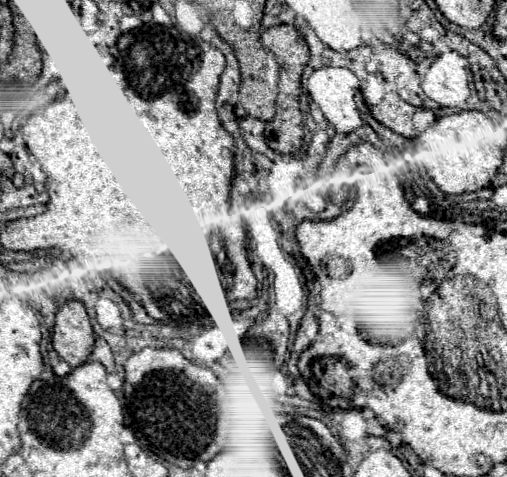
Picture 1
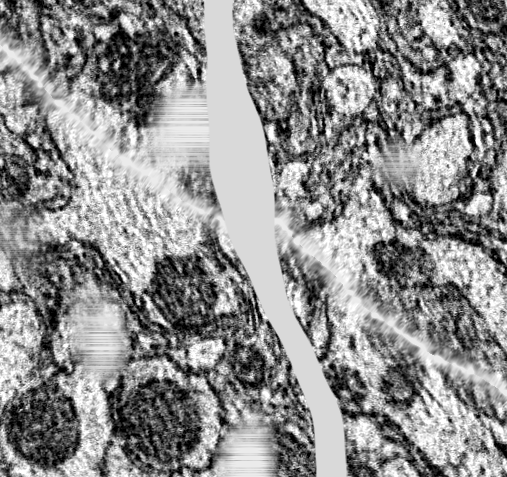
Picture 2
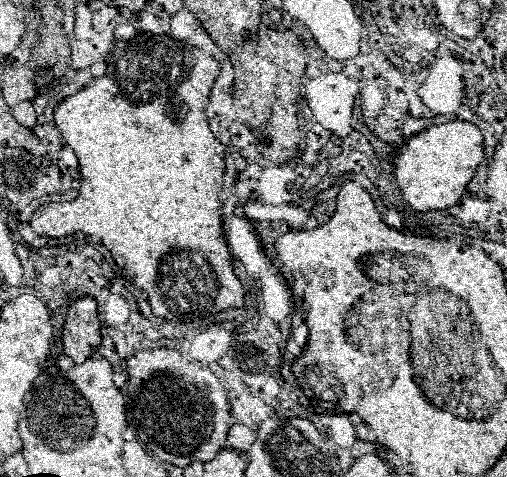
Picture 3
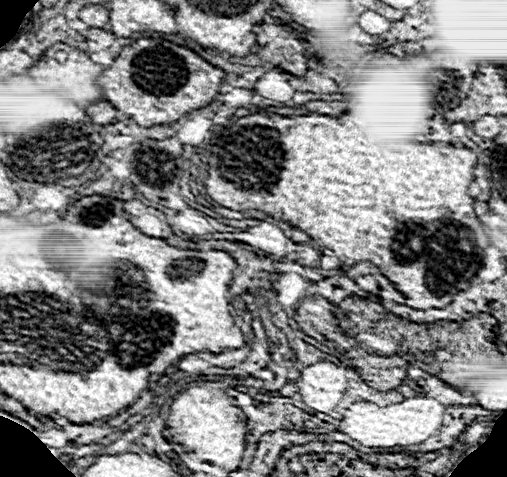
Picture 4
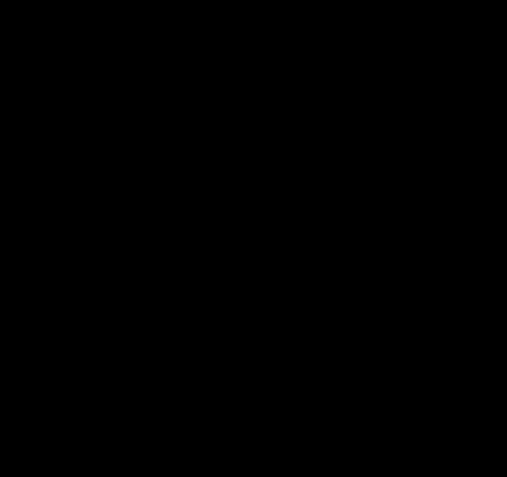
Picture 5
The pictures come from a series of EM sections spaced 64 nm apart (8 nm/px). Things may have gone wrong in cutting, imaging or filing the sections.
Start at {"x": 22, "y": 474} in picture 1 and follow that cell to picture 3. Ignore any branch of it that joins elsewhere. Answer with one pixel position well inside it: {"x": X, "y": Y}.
{"x": 14, "y": 468}

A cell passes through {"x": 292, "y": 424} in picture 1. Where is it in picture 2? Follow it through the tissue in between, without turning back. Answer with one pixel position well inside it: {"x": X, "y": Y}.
{"x": 293, "y": 468}

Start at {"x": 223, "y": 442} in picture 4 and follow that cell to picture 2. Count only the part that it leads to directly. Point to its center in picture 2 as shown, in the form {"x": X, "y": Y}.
{"x": 438, "y": 160}

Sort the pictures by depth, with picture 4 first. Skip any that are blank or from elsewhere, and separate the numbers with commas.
4, 2, 3, 1

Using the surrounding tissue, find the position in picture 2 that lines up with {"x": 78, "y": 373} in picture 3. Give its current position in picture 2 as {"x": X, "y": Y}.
{"x": 63, "y": 381}

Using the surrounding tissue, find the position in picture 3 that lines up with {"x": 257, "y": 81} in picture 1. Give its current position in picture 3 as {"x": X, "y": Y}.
{"x": 251, "y": 86}

